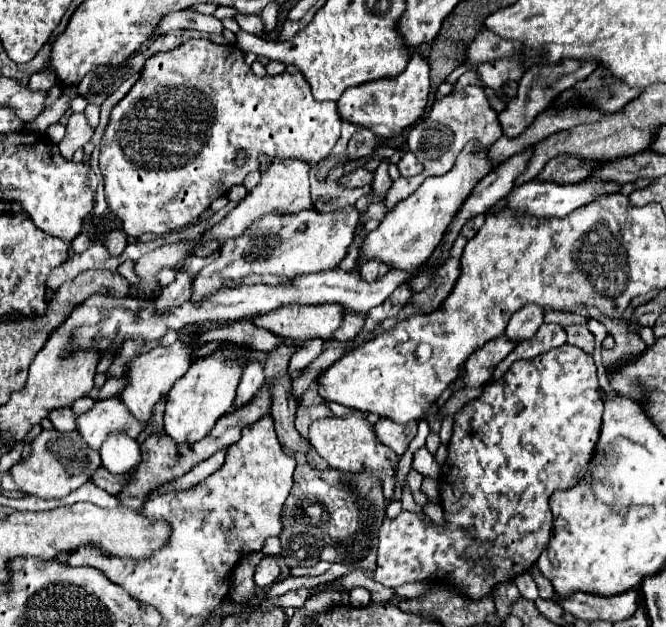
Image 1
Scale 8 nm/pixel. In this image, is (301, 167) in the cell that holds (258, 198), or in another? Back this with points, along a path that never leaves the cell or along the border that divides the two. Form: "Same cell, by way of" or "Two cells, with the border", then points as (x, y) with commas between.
Same cell, by way of (259, 199), (272, 197)

